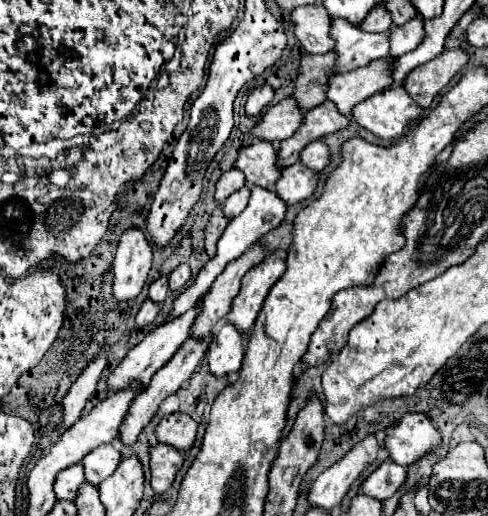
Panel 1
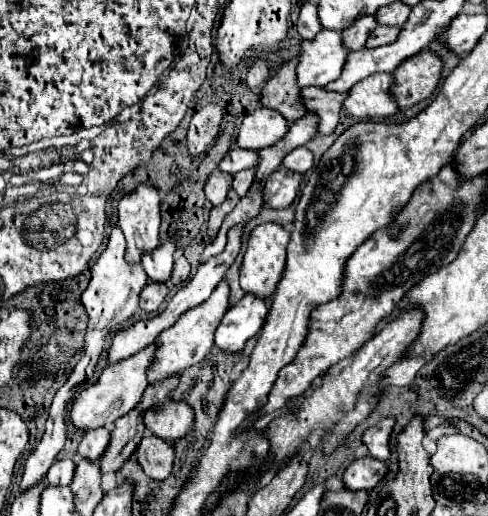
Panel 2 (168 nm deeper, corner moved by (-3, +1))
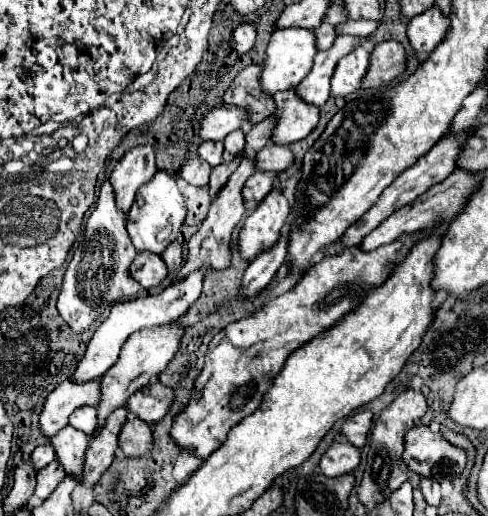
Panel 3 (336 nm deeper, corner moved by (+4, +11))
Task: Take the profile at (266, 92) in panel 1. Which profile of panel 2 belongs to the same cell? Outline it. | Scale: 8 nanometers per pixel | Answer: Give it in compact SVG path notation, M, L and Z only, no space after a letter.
M260 57L250 65L246 83L250 89L254 89L254 87L262 87L266 81L268 81L268 67L266 67L266 59Z

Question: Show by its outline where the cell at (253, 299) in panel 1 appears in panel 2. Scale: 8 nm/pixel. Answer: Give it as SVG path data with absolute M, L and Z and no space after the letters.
M262 223L250 231L246 253L240 265L240 285L244 293L254 293L260 297L270 297L276 291L278 281L282 279L286 267L286 245L290 241L290 233L278 223Z

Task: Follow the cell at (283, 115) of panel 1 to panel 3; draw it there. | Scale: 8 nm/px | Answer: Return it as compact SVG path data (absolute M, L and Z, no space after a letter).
M221 105L207 113L201 121L201 139L203 141L225 141L225 137L237 129L249 127L249 113L237 109L235 105Z

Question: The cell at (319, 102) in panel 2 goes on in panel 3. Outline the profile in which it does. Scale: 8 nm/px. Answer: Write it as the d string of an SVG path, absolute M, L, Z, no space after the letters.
M285 89L275 93L277 111L275 117L279 119L277 129L273 133L273 143L291 145L295 141L305 139L319 123L319 107L309 105L297 97L295 89Z

